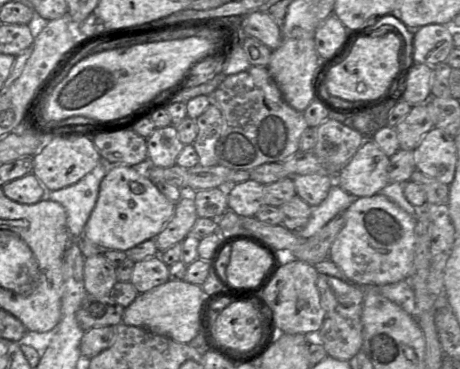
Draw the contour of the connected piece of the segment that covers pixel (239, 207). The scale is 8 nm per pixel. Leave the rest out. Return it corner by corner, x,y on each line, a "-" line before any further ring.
251,179
226,186
228,209
241,217
255,216
264,205
264,186

